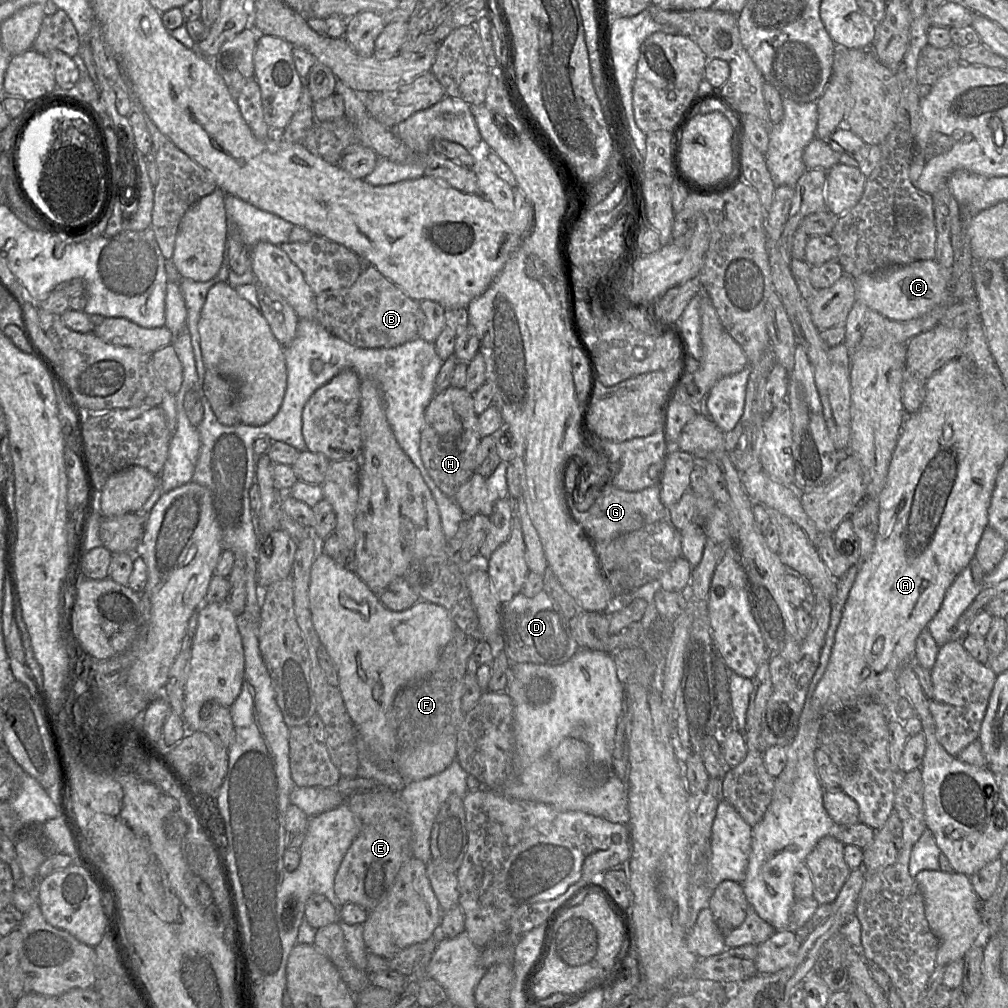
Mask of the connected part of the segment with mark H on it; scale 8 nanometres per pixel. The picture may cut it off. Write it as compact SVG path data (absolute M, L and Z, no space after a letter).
M449 386L432 398L424 413L420 454L429 475L446 496L453 499L459 488L475 474L475 454L481 437L478 428L478 414L474 409L473 393L464 387Z

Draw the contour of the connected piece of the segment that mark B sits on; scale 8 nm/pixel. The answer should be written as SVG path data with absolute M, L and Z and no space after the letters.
M372 265L365 266L352 286L316 294L316 305L317 321L357 347L394 348L420 336L423 322L420 301L409 297Z

